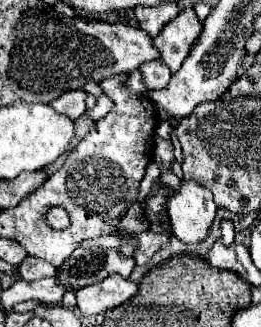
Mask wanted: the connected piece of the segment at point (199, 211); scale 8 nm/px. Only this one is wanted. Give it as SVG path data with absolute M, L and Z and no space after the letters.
M181 179L179 189L169 193L167 213L171 231L185 243L199 243L207 237L217 205L211 191L199 181Z

